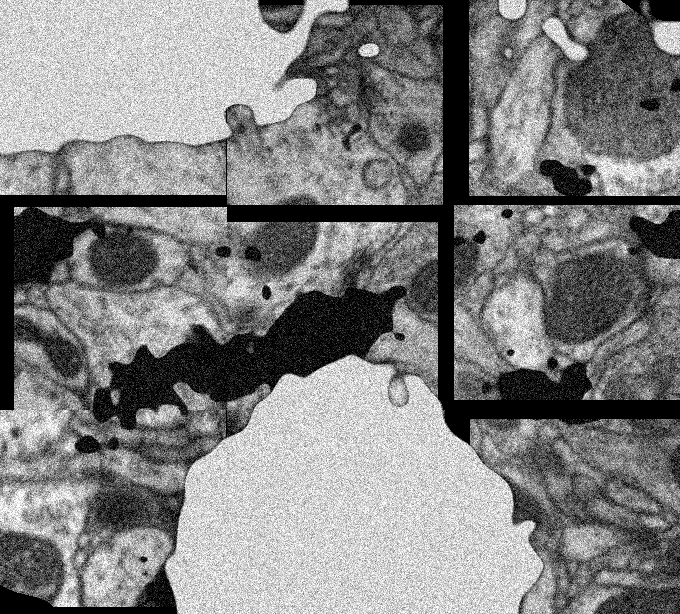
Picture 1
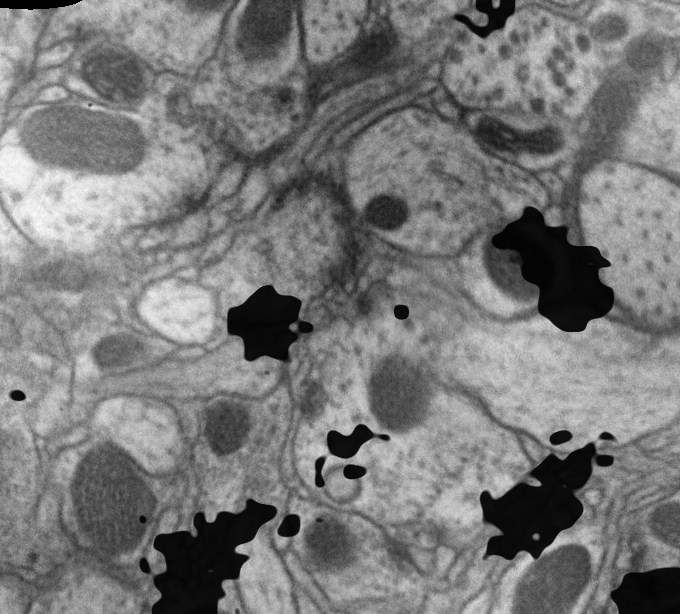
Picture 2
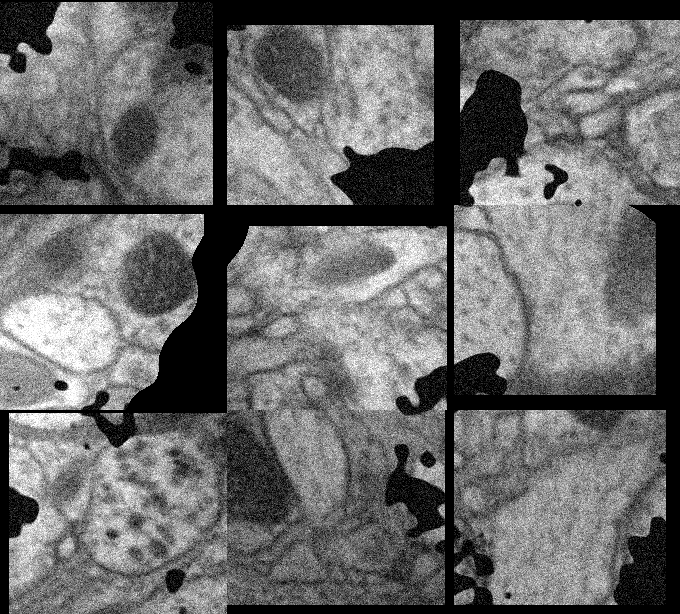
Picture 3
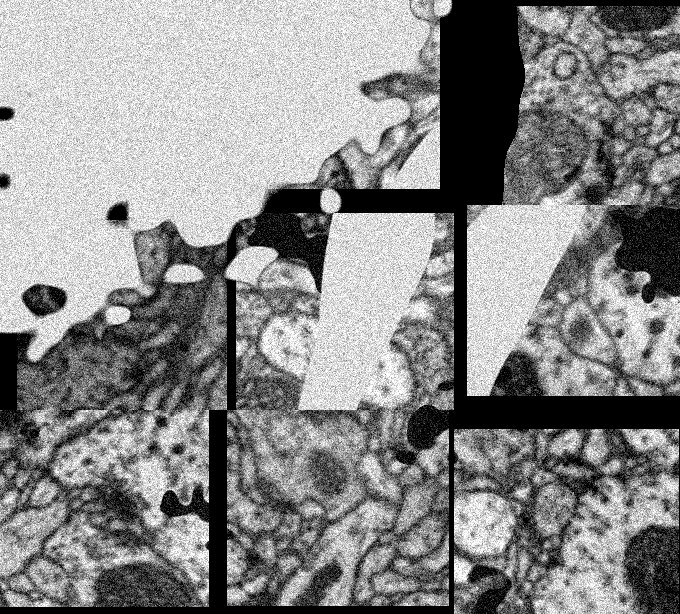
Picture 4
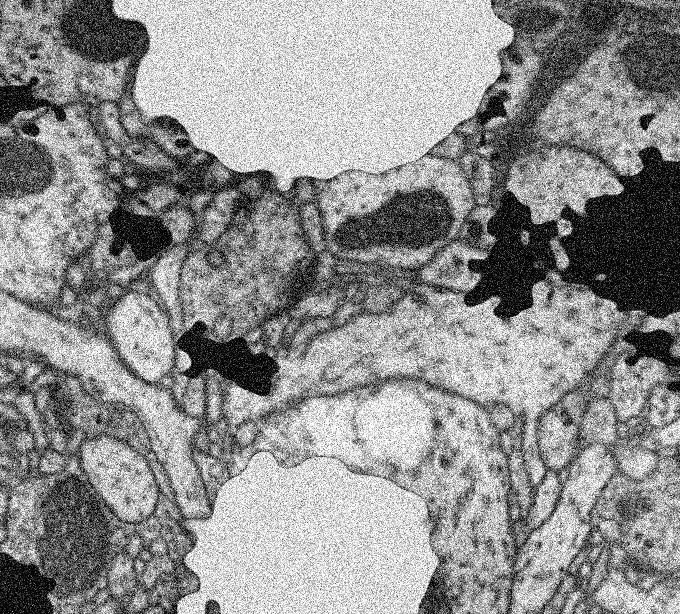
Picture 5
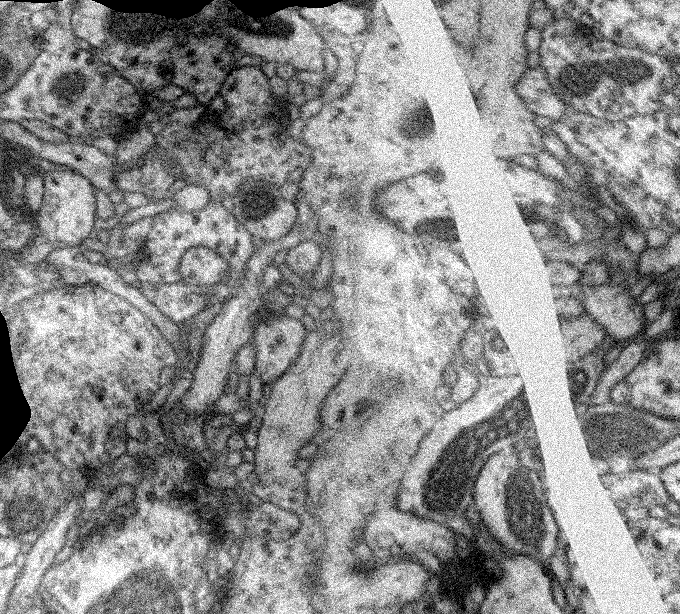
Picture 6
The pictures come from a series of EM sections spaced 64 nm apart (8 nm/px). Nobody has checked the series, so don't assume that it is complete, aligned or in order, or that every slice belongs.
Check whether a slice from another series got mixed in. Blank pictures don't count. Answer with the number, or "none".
6

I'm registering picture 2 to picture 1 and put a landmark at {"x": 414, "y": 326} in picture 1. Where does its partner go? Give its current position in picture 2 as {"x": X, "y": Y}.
{"x": 221, "y": 383}

